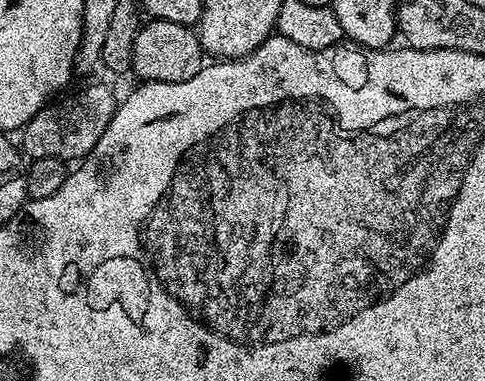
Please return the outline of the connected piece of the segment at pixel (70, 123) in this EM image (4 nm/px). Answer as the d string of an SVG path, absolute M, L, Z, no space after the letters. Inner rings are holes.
M90 85L59 105L48 103L30 122L22 126L21 152L30 159L58 157L67 163L87 157L96 147L96 143L100 143L104 127L112 123L112 115L117 111L118 103L119 98L114 97L113 91L106 85Z

